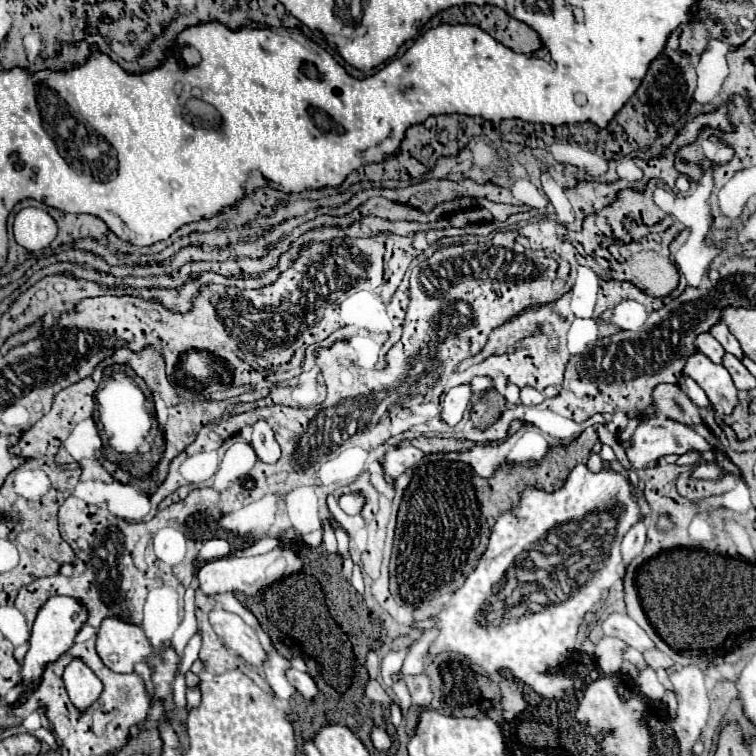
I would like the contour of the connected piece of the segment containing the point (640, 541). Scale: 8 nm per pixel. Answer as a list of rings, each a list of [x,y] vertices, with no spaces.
[[[636,523],[622,539],[624,565],[630,565],[630,561],[642,553],[644,543],[646,543],[646,525],[644,523]]]

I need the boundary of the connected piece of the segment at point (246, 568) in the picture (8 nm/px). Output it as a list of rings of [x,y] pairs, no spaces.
[[[274,549],[266,555],[258,555],[258,557],[222,557],[216,559],[212,563],[206,563],[200,571],[198,571],[198,581],[200,581],[200,589],[206,595],[216,595],[216,593],[242,593],[246,597],[252,597],[259,591],[263,591],[268,585],[276,583],[282,577],[288,577],[292,573],[300,573],[304,567],[302,557],[292,551],[292,549]]]

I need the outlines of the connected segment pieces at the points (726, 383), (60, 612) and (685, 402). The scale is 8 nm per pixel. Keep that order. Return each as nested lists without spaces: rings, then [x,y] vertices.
[[[694,353],[692,357],[688,357],[684,375],[692,377],[704,389],[710,403],[718,407],[722,413],[730,415],[738,405],[736,387],[732,383],[730,373],[722,365],[716,365],[716,363],[710,363],[710,359],[704,359],[702,353]]]
[[[50,597],[40,607],[34,627],[32,627],[32,635],[30,635],[30,649],[24,657],[22,671],[20,671],[20,685],[24,687],[24,691],[20,693],[16,705],[22,705],[28,699],[28,695],[40,685],[44,669],[72,647],[76,633],[82,627],[82,619],[86,619],[86,609],[82,607],[82,603],[78,603],[76,599],[70,599],[70,597]]]
[[[662,383],[654,389],[654,405],[660,415],[666,419],[674,419],[682,425],[694,427],[702,423],[700,409],[688,399],[688,395],[678,387],[670,383]]]

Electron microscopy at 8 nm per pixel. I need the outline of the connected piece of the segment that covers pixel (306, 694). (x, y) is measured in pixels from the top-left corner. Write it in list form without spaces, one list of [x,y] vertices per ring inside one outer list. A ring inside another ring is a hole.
[[[290,669],[290,671],[288,671],[288,679],[290,679],[290,683],[296,687],[296,691],[298,691],[304,699],[312,701],[312,699],[318,695],[318,687],[316,687],[314,679],[312,679],[308,673]]]

